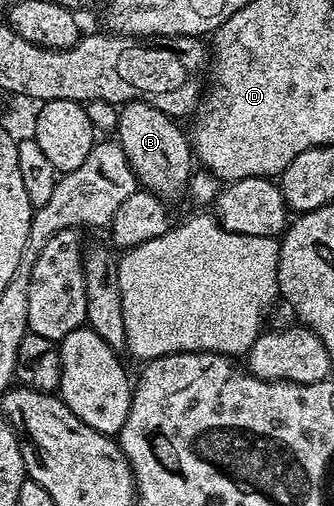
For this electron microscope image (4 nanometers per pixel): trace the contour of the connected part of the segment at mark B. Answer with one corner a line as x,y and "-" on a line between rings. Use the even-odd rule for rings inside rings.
148,102
122,103
117,127
117,141
133,168
138,185
158,198
172,200
188,189
193,173
193,146
183,135
178,121
153,108

